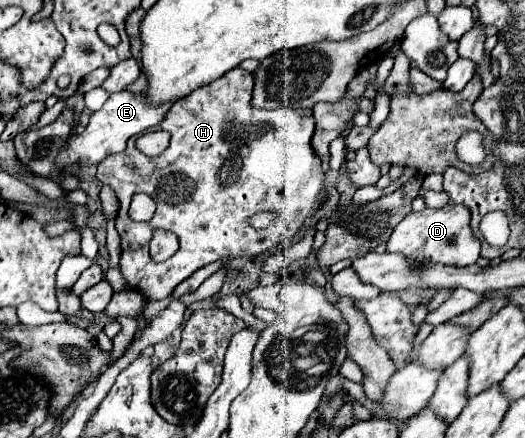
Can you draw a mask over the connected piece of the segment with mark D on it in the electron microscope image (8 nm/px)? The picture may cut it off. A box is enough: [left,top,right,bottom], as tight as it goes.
[387,206,481,266]

